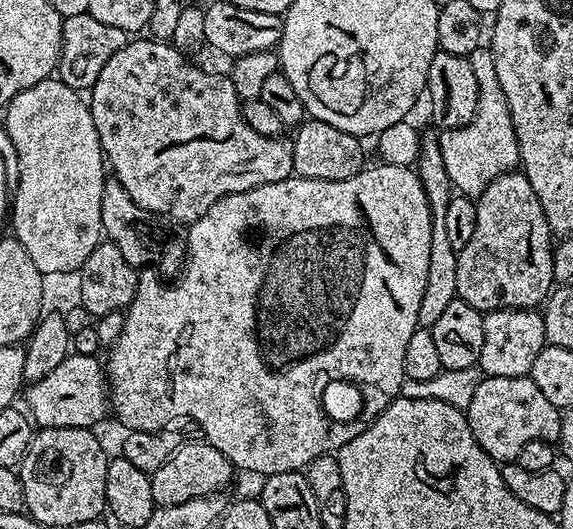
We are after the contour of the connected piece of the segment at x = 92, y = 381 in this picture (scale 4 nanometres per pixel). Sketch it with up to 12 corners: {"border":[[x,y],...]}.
{"border":[[68,355],[30,382],[39,429],[91,429],[109,413],[98,356]]}

